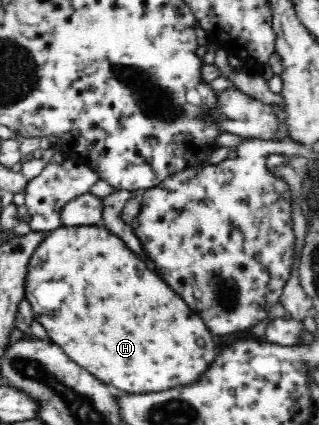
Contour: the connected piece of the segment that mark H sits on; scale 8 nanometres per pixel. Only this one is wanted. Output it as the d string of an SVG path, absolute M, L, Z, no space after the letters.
M65 226L57 227L53 231L46 234L37 249L31 255L29 267L27 267L27 301L33 307L35 317L39 319L39 323L47 329L47 335L51 341L55 341L59 347L65 349L65 353L79 363L81 367L85 367L87 371L91 371L95 377L99 377L101 381L105 381L107 385L117 387L119 391L127 391L127 393L157 393L157 391L167 391L167 389L175 389L181 385L193 385L197 383L209 369L209 365L215 361L217 357L217 345L213 343L213 335L209 333L209 329L205 327L203 319L191 311L187 307L187 303L163 281L159 279L143 261L142 257L131 251L126 243L113 232L110 232L105 226Z

